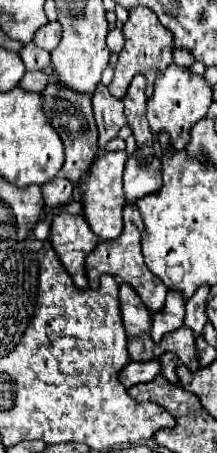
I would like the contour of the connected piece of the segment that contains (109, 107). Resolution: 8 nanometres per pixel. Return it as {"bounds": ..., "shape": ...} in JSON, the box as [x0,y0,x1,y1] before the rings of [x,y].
{"bounds":[92,84,126,152],"shape":[[[104,84],[96,86],[96,92],[92,96],[94,116],[100,132],[100,152],[104,152],[102,146],[106,146],[114,136],[118,136],[118,130],[126,126],[126,114],[124,114],[124,102],[118,100],[108,92]]]}

